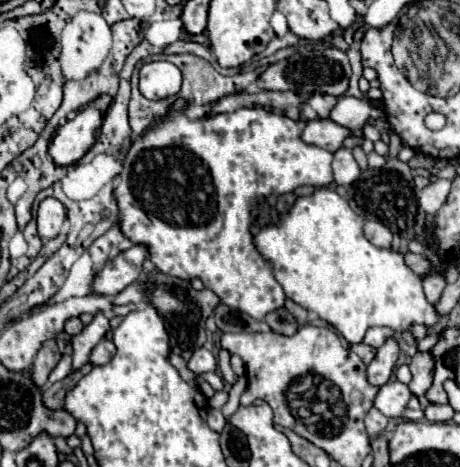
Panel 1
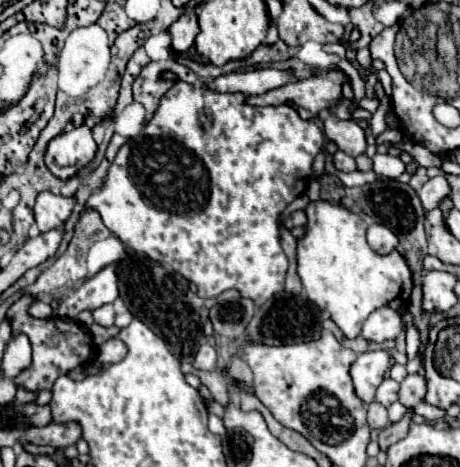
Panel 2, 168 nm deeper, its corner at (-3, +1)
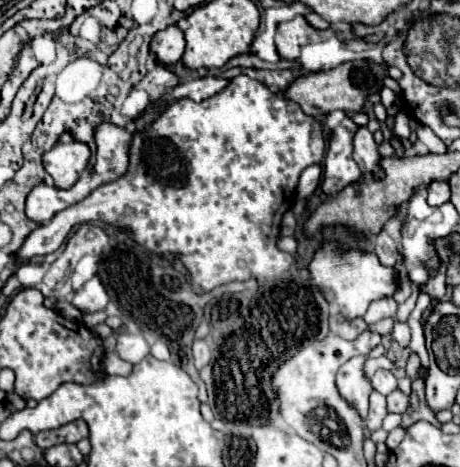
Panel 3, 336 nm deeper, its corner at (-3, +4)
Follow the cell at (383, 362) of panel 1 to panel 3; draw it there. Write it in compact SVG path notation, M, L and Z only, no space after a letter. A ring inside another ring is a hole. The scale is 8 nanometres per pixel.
M355 356L349 362L345 362L337 372L337 388L341 396L359 410L359 414L365 418L369 408L369 394L373 392L371 380L367 378L363 366L367 356Z

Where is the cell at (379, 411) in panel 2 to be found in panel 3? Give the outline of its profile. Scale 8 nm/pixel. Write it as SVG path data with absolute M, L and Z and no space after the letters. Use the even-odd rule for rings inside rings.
M373 392L371 394L371 404L369 404L369 414L365 418L365 426L373 432L373 430L381 428L381 422L383 422L385 416L387 416L387 400L385 400L383 394Z

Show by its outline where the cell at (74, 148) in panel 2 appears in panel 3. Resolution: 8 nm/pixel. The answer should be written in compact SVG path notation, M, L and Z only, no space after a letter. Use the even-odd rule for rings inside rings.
M79 140L67 144L57 142L51 150L43 154L43 166L47 174L53 176L55 186L71 188L89 162L89 146Z

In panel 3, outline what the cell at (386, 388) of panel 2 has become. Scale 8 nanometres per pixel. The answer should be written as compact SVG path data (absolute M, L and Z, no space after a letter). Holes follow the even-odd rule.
M377 370L375 376L371 378L371 384L373 384L373 388L377 392L381 392L383 396L387 396L387 394L391 394L397 388L397 378L389 370Z

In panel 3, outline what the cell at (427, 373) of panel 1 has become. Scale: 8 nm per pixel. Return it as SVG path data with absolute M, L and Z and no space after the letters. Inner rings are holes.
M395 390L395 392L391 392L391 394L387 396L387 408L389 408L389 412L399 412L399 414L403 414L407 406L409 406L409 396L407 396L405 392Z

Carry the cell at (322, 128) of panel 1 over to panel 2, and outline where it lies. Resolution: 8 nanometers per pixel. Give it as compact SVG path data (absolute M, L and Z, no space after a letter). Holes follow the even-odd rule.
M327 119L325 121L325 135L327 139L335 141L341 151L351 157L365 153L365 131L359 127L357 121L341 121L341 119Z

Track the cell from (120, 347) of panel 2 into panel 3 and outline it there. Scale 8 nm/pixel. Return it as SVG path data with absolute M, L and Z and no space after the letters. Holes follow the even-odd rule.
M119 334L117 336L117 348L115 352L131 362L131 364L137 364L139 360L143 360L143 356L149 354L149 342L141 336L141 334Z

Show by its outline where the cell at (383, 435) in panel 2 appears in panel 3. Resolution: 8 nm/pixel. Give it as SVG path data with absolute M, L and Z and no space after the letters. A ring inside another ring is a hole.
M421 366L419 376L413 380L409 408L403 412L403 422L401 422L403 428L409 428L415 420L427 420L433 426L441 426L439 420L435 418L431 408L427 408L427 402L425 402L425 374L427 374L427 370Z

